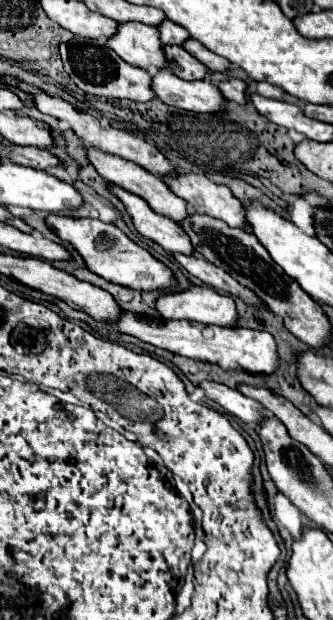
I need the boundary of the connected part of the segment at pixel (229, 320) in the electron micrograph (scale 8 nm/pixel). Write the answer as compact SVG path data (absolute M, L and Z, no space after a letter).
M193 286L185 292L171 292L157 300L159 314L165 320L191 320L235 328L239 314L231 296L217 294L213 288Z

